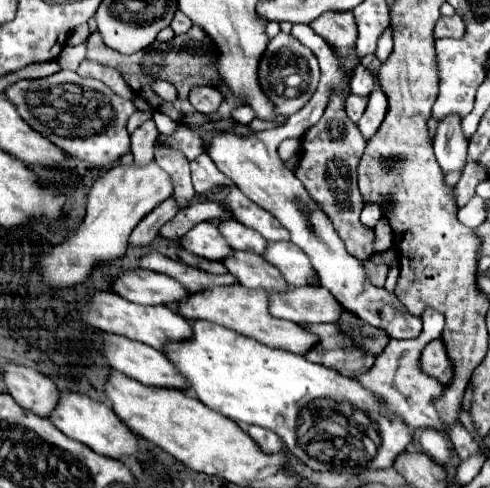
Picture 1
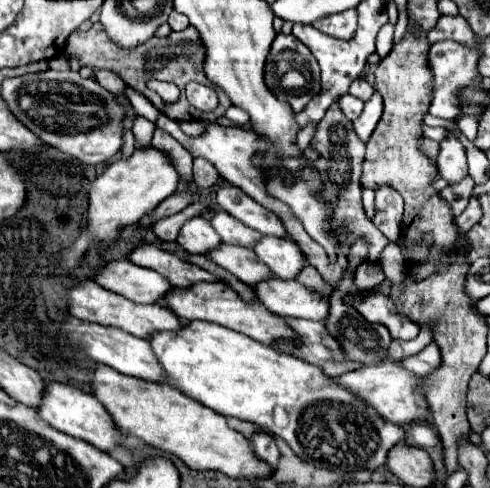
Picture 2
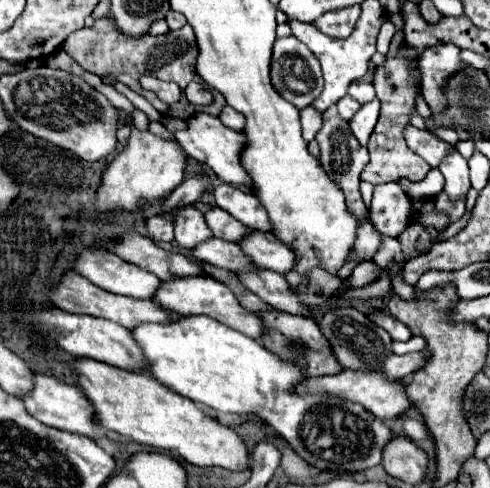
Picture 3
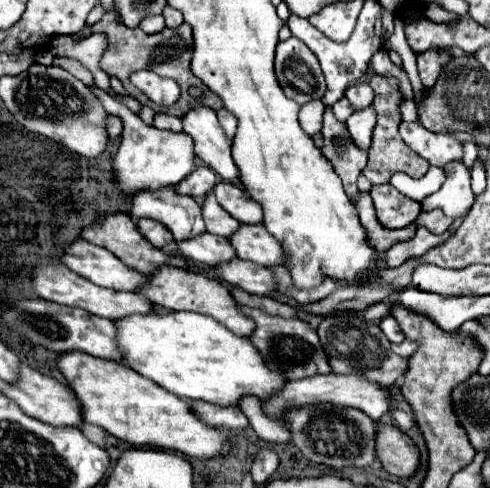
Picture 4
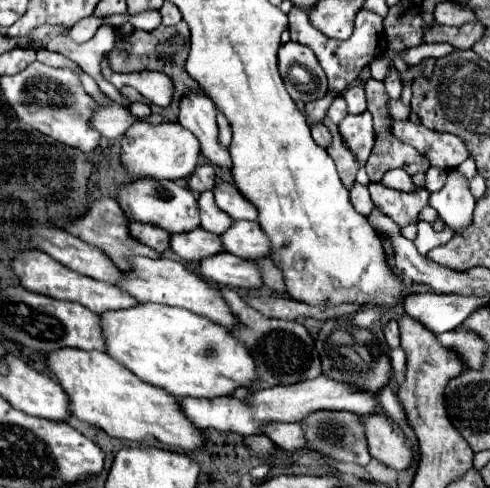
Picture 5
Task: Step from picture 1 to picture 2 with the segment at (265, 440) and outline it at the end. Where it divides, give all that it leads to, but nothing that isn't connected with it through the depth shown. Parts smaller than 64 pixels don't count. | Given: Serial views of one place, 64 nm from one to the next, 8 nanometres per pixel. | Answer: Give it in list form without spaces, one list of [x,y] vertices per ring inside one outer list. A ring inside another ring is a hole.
[[[256,430],[252,434],[252,446],[254,446],[254,452],[256,452],[258,458],[262,458],[264,462],[268,462],[272,468],[276,468],[280,452],[278,452],[278,446],[276,446],[276,440],[274,440],[272,434]]]

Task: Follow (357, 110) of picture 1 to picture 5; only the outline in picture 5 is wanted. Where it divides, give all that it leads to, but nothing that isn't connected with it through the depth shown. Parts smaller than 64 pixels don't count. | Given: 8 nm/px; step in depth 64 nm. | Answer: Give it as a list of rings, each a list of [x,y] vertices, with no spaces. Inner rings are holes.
[[[338,96],[338,98],[334,98],[334,102],[332,102],[332,106],[328,108],[328,114],[326,114],[332,122],[340,122],[344,116],[348,116],[348,106],[346,106],[346,100],[342,98],[342,96]]]

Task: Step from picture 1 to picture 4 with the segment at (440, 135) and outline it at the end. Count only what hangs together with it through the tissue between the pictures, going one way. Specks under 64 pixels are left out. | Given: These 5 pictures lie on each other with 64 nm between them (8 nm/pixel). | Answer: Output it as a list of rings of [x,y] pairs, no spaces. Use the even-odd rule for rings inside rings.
[[[460,160],[446,164],[442,170],[446,172],[446,182],[436,194],[422,202],[422,210],[442,208],[446,216],[460,220],[474,204],[474,192],[470,190],[470,170]]]

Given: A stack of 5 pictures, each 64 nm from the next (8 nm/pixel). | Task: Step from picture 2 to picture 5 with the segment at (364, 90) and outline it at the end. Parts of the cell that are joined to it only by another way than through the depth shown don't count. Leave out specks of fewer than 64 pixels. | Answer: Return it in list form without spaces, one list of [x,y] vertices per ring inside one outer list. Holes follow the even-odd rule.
[[[350,86],[342,96],[348,102],[350,114],[358,114],[358,112],[366,110],[366,92],[362,86]]]

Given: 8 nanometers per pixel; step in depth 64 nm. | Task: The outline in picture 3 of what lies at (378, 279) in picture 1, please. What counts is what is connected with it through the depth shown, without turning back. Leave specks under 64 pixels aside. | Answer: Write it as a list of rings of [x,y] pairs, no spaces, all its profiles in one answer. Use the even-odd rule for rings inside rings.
[[[362,262],[354,274],[350,276],[350,286],[352,288],[362,288],[366,284],[372,284],[376,278],[380,278],[380,268],[374,264],[374,262]],[[370,268],[370,270],[368,270]]]

